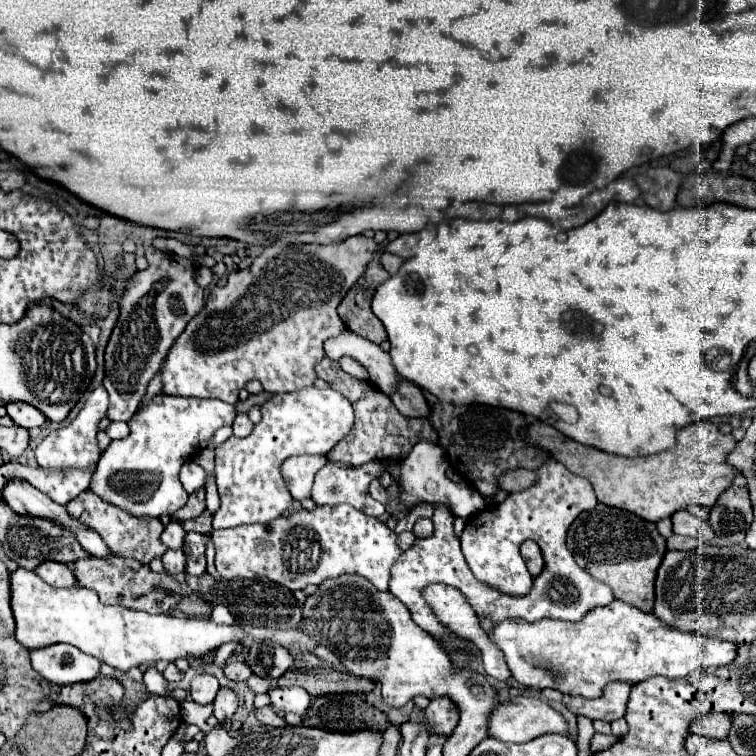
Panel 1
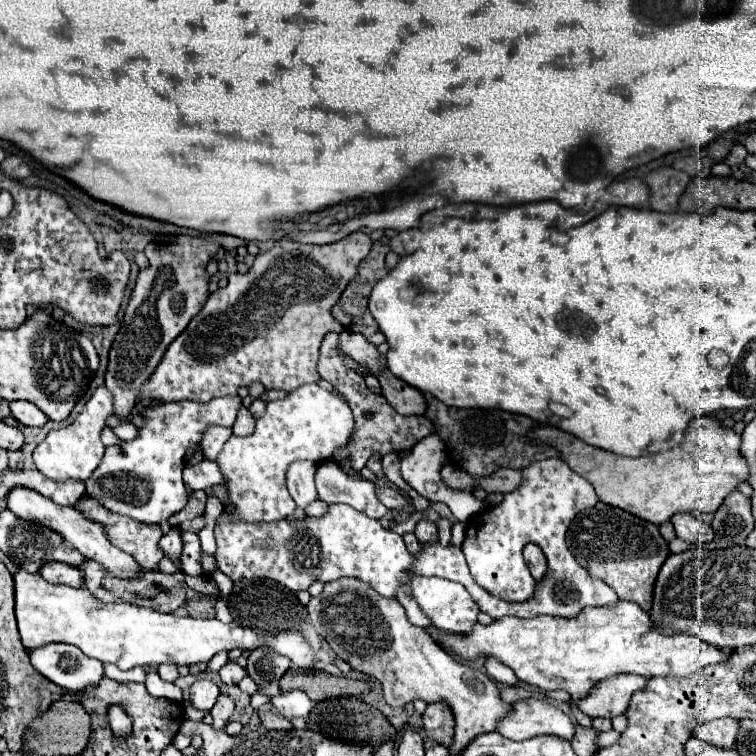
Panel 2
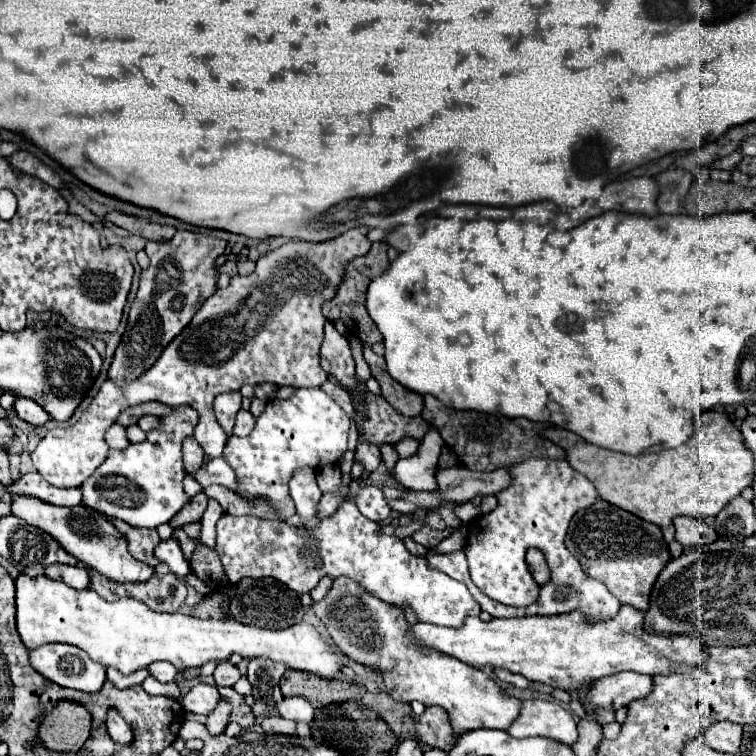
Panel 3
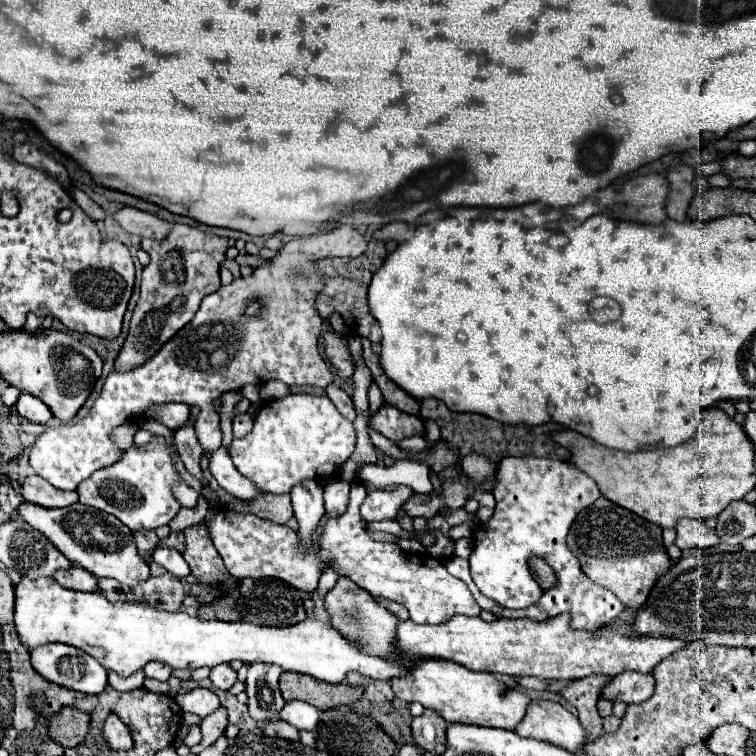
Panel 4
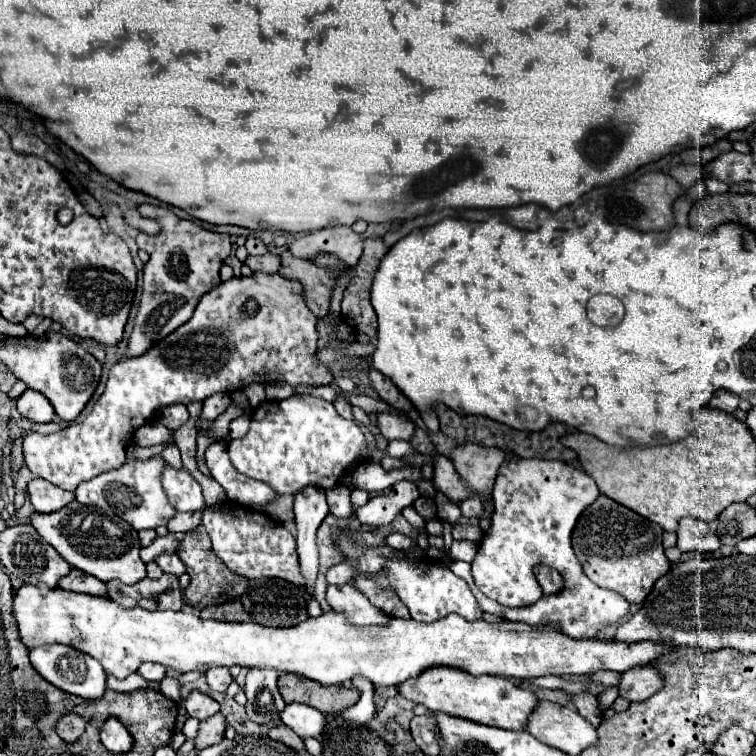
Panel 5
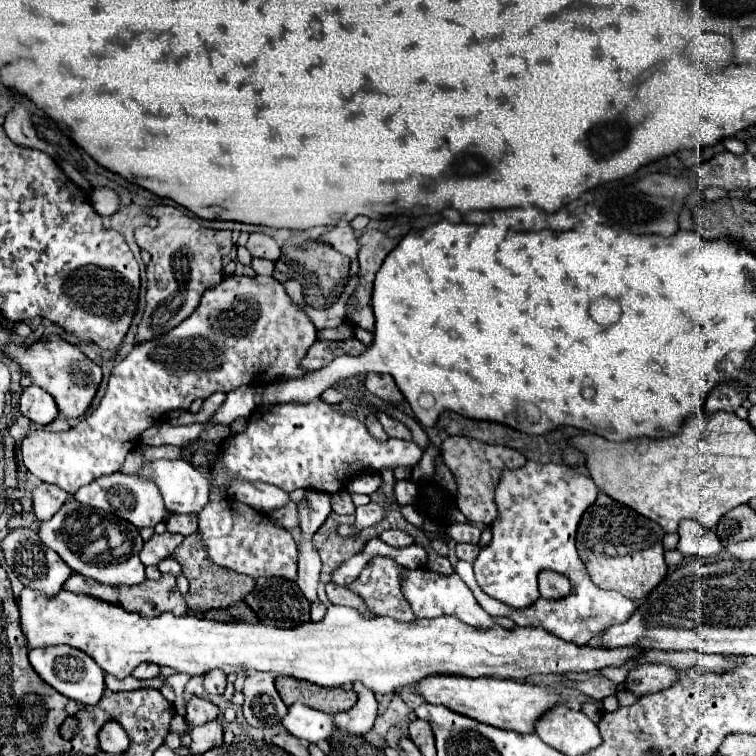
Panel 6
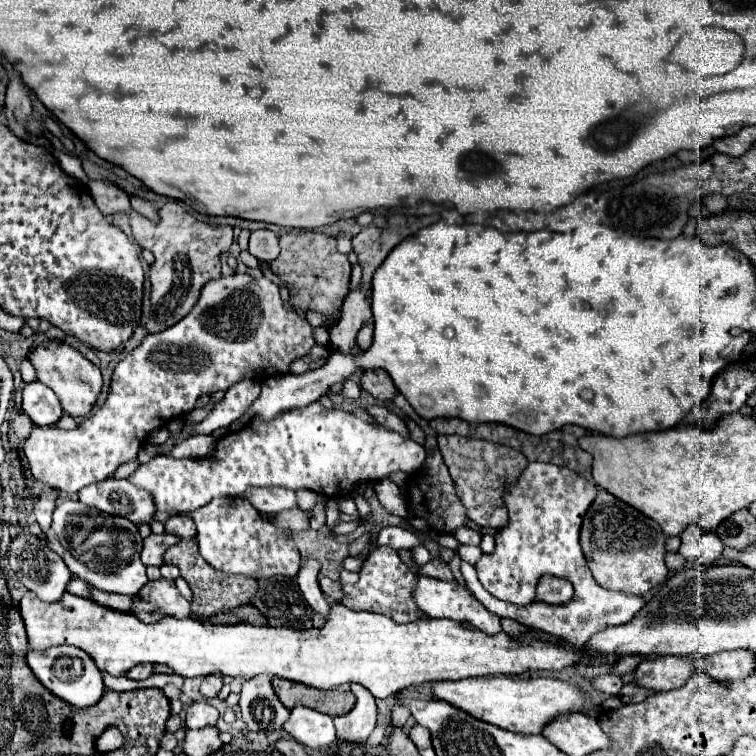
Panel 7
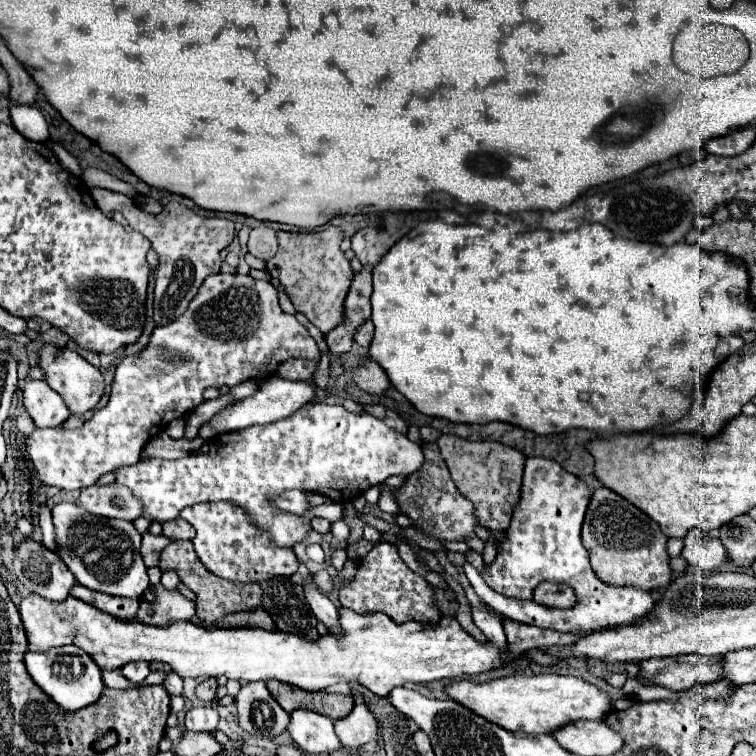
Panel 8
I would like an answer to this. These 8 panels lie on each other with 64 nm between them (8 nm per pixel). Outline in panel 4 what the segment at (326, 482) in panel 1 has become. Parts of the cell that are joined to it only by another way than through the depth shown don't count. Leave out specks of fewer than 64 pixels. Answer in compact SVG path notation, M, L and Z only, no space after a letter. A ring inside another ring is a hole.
M396 486L394 490L370 490L364 504L360 506L360 516L366 522L396 520L410 496L412 490L408 486Z

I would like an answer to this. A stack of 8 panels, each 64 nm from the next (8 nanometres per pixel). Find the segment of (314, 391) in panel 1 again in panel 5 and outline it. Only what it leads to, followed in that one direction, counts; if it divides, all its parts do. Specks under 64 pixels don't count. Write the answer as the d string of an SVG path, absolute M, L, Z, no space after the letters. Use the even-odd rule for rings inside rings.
M290 396L278 402L262 402L252 412L248 434L228 442L228 454L232 466L240 474L266 482L280 494L292 494L306 486L330 490L342 482L346 470L354 464L380 464L384 456L402 460L408 454L416 454L416 450L404 440L390 440L386 450L368 446L358 422L338 416L334 404L314 396Z

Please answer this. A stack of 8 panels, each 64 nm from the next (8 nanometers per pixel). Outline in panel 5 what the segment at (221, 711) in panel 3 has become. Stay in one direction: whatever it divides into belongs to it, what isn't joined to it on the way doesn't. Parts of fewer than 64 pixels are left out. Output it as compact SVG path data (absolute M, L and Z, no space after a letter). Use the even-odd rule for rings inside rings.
M220 712L216 716L204 720L200 724L198 736L194 740L194 744L196 744L194 748L196 750L204 750L204 748L208 748L212 744L218 744L224 738L224 728L226 728L226 720L224 720L224 716Z

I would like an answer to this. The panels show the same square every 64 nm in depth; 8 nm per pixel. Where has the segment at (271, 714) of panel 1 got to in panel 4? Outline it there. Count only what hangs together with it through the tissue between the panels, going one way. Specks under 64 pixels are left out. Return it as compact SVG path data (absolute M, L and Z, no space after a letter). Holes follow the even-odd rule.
M282 720L270 722L264 732L266 732L268 736L272 736L272 738L284 738L284 740L292 740L292 742L298 742L298 740L300 740L298 730L296 730L294 726L290 726L290 724L282 722Z

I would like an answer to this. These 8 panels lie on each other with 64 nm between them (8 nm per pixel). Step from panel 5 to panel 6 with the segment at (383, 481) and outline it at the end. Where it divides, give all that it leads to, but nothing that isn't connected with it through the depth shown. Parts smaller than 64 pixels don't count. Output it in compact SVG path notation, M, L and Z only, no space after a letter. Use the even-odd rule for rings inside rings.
M364 474L364 476L356 476L356 480L352 480L352 484L348 484L348 492L350 494L372 494L380 488L382 478L380 474Z

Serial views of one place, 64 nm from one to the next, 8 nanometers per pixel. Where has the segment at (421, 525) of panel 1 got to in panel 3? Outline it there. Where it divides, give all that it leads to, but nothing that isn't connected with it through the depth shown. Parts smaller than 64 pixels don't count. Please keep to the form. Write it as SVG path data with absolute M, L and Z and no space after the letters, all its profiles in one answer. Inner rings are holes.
M422 526L418 532L414 532L414 534L412 534L414 542L422 544L422 546L424 546L424 548L428 548L428 550L436 548L436 546L438 546L438 542L440 542L444 536L446 536L444 532L434 530L434 528L430 528L430 526Z

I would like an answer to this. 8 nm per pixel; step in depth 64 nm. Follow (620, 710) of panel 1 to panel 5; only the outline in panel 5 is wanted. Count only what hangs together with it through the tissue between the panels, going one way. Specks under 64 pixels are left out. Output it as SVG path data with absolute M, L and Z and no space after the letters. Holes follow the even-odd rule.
M636 666L622 674L620 682L620 696L628 698L630 702L642 702L658 692L664 686L664 676L658 672L656 666Z

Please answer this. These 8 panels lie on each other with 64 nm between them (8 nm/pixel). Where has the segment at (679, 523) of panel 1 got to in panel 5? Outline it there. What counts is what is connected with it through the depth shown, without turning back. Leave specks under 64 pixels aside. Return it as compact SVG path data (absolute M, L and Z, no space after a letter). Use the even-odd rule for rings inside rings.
M682 518L676 546L682 552L716 552L720 548L720 540L704 522L696 518Z

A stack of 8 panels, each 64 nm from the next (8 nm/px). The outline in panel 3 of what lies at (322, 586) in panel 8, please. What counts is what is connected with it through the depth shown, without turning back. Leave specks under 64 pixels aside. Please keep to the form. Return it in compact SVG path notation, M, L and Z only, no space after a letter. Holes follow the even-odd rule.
M344 576L336 578L332 590L312 608L324 620L332 640L354 662L382 668L384 684L396 702L418 700L426 706L444 708L456 734L482 726L506 730L520 716L520 698L500 690L496 680L492 680L484 670L468 668L468 664L452 660L452 656L412 644L412 640L404 636L408 628L404 614L396 606L390 606L360 588L354 580Z

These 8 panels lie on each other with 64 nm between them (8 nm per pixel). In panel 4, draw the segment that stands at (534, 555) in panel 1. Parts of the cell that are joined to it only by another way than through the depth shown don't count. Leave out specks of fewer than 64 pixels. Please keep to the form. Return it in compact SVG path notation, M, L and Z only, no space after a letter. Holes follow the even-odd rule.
M532 558L530 560L530 570L532 570L532 574L534 574L534 578L536 578L536 582L540 584L542 590L550 590L550 588L556 586L558 578L556 578L554 570L542 558Z

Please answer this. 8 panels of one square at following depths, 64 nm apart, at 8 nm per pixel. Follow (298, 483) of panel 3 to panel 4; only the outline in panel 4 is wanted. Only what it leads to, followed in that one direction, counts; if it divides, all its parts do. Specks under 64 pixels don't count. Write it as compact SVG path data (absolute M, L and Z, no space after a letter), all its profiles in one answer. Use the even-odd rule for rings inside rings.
M306 480L296 484L290 492L294 516L298 520L298 536L302 540L302 548L308 554L314 554L314 530L324 516L324 498L322 484L316 480Z

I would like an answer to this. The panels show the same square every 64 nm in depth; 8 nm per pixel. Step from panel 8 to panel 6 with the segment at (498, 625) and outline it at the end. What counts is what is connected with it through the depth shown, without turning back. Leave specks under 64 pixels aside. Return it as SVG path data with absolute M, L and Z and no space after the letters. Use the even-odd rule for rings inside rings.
M416 568L404 572L404 596L412 604L412 610L418 618L438 618L438 616L456 616L458 620L470 624L470 626L480 626L480 628L492 628L496 622L492 616L488 616L476 598L472 596L470 588L462 582L460 576L440 576L430 572L428 568Z

